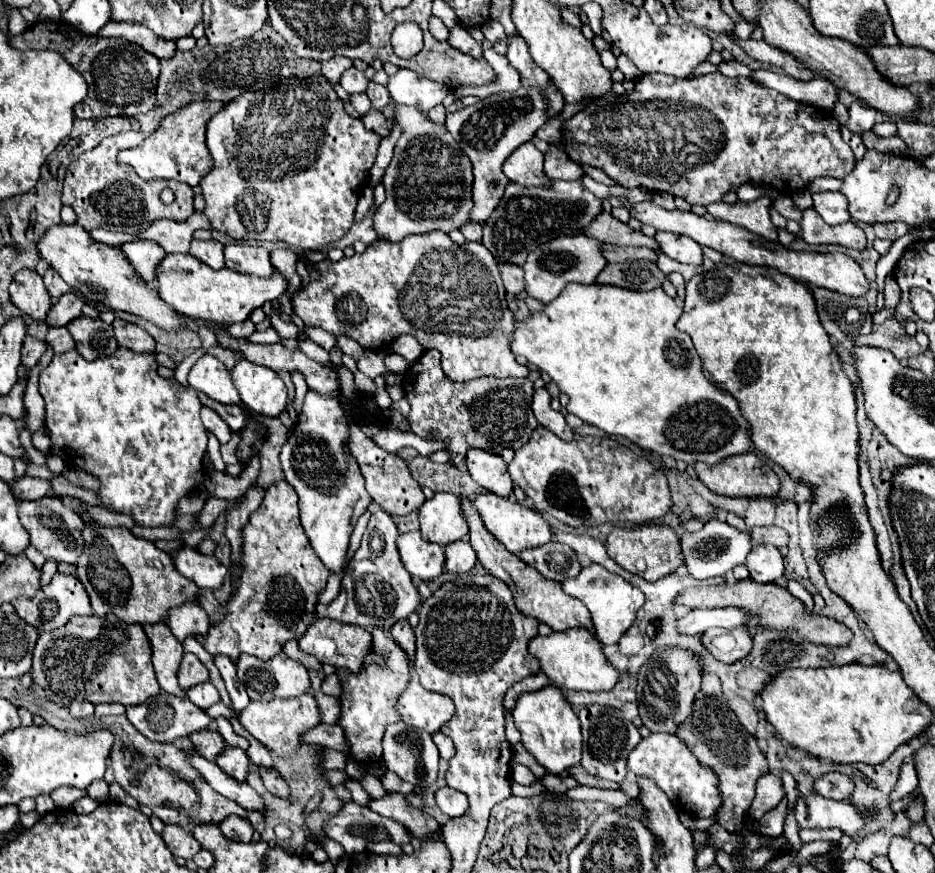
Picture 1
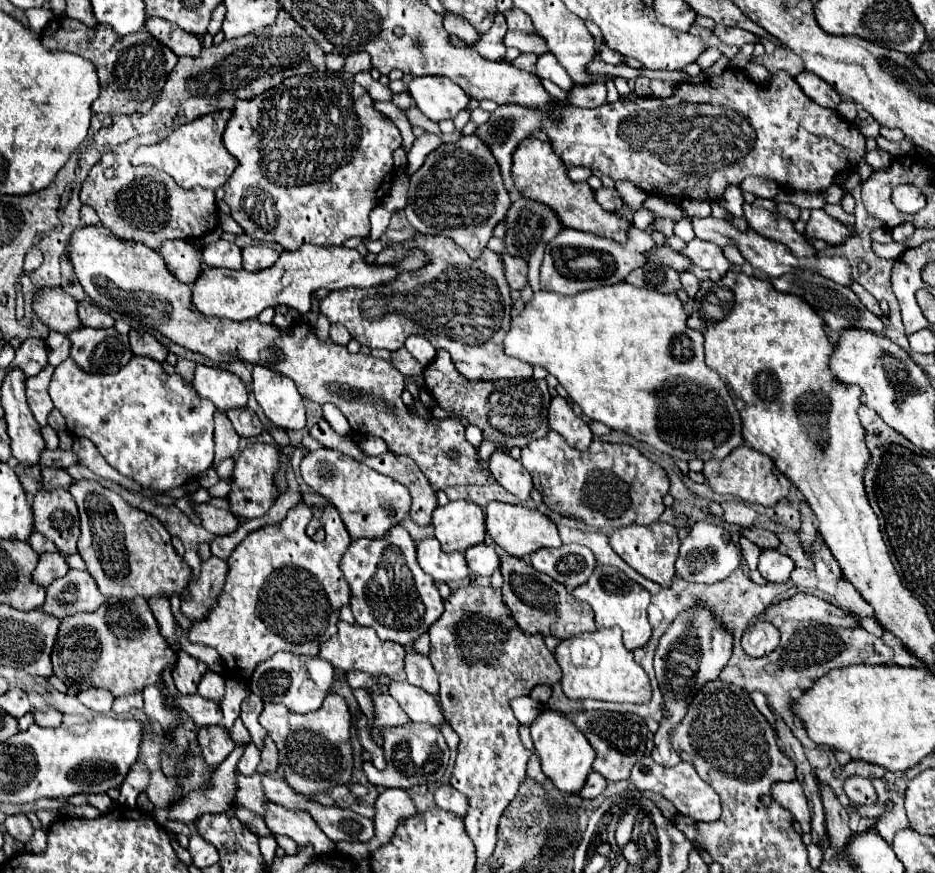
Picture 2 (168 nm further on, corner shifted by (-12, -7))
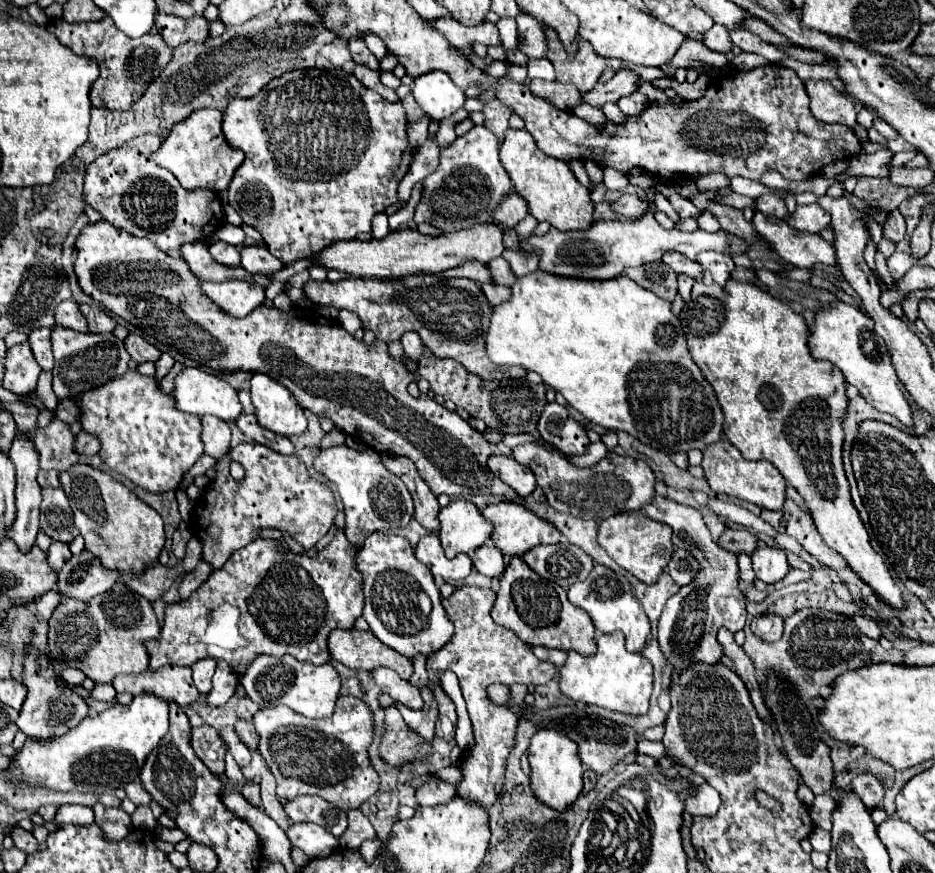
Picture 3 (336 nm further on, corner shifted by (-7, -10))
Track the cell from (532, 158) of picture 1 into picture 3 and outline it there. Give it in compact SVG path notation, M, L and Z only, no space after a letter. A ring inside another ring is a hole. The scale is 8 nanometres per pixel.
M508 128L504 144L500 146L500 160L516 194L528 202L528 210L538 222L550 222L558 230L588 230L594 224L594 202L590 200L590 190L576 180L574 172L562 160L546 156L536 146L532 134Z

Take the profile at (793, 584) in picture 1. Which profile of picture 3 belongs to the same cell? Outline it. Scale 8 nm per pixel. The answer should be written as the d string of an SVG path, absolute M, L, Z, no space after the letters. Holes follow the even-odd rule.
M852 614L850 618L852 618L852 622L856 624L856 628L858 628L862 634L866 634L868 638L878 640L878 638L882 636L882 626L880 626L876 620L866 618L866 616L862 616L862 614Z

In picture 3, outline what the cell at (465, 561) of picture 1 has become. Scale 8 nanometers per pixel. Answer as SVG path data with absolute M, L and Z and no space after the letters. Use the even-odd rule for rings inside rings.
M484 544L484 546L476 548L476 550L470 554L470 558L472 558L474 568L476 568L480 574L488 576L488 578L502 576L504 568L506 568L504 556L502 556L502 552L500 552L496 546Z

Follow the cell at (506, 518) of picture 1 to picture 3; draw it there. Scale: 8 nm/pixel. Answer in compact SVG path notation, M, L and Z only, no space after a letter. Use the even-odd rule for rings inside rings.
M498 502L498 504L490 504L482 510L482 516L494 524L492 530L492 542L502 550L502 554L506 556L524 556L528 550L532 550L534 546L540 544L556 544L560 542L560 532L550 526L546 520L538 518L534 512L526 510L522 504L518 502Z

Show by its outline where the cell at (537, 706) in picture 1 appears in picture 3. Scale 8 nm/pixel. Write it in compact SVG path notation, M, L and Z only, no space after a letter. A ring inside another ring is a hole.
M540 728L530 742L528 748L528 758L530 758L530 782L532 782L532 792L538 800L542 800L544 804L548 804L554 810L566 810L582 792L582 762L578 758L578 750L576 750L576 742L572 742L568 736L556 732L556 730L548 730L548 728Z

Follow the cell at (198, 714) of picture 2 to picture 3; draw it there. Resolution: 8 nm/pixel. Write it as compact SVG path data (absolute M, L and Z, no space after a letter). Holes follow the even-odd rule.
M218 662L214 686L212 686L212 690L208 692L208 696L204 698L202 704L210 706L210 708L224 706L224 702L228 702L232 698L236 684L238 684L238 674L226 662Z

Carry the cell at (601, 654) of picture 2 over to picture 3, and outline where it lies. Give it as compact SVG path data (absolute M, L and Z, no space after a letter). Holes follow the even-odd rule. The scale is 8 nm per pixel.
M620 632L600 634L596 646L598 650L592 656L568 650L566 664L560 668L560 692L574 702L596 704L624 714L646 714L652 692L652 664L640 654L628 652Z

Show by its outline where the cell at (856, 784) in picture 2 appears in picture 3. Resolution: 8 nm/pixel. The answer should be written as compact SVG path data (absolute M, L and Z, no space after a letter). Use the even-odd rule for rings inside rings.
M874 774L856 776L850 784L850 790L864 802L866 808L874 808L876 804L882 802L882 796L884 796L882 784Z

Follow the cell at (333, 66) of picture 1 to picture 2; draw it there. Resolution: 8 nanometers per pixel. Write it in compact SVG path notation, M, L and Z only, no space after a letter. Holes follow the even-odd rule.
M361 51L361 53L353 53L353 55L349 55L347 57L347 63L345 63L345 69L349 71L349 73L359 73L359 71L369 71L373 65L371 65L371 57L369 57L369 53L365 53L365 51Z

